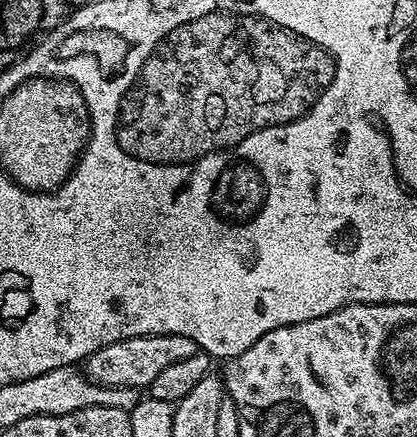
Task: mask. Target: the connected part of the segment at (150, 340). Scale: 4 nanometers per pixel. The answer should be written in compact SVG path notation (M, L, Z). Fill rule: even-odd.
M147 334L141 338L127 338L114 344L106 344L106 348L98 348L83 363L82 369L91 382L100 386L134 386L147 388L162 372L162 368L170 364L178 364L178 360L186 360L198 353L194 340L177 334Z

